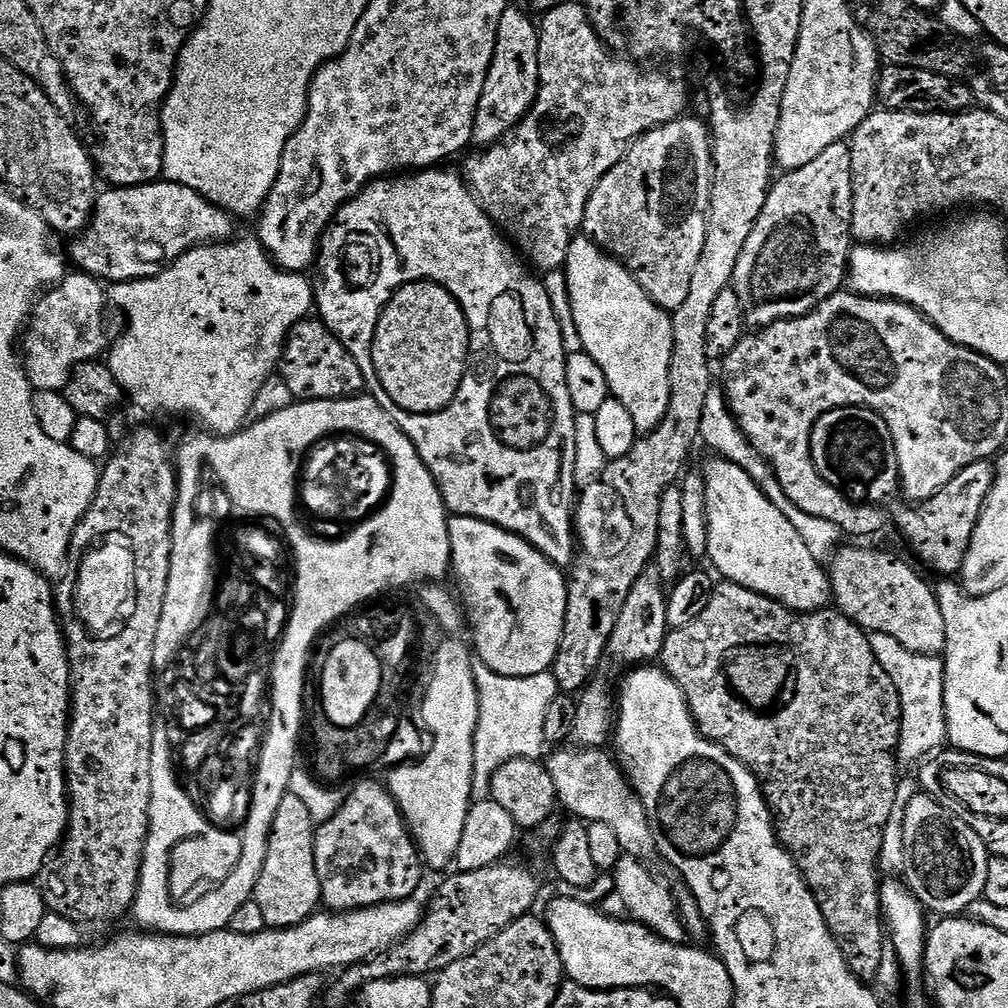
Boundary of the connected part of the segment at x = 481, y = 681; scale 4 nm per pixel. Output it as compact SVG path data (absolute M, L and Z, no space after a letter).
M482 663L475 665L476 689L480 695L480 717L476 727L476 742L474 744L474 766L476 773L472 779L472 795L476 800L489 799L492 786L492 776L502 765L511 760L534 760L546 748L543 727L546 723L546 710L550 710L550 702L558 694L558 685L551 671L534 674L526 678L500 676L490 670L490 666Z

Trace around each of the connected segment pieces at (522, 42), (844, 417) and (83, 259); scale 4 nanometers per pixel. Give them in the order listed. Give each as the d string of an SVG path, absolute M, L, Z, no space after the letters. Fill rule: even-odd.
M512 20L498 22L498 38L494 46L494 58L482 86L482 98L478 98L478 110L474 114L472 144L483 150L503 141L504 137L523 120L541 95L542 77L538 70L538 46L540 29L537 21Z
M835 408L822 414L812 431L812 457L818 474L822 474L826 482L837 486L856 484L857 490L864 495L861 497L869 501L888 500L899 488L901 491L900 459L890 426L886 426L873 408Z
M161 178L150 184L139 184L133 188L112 186L107 190L109 192L101 191L97 195L92 218L82 235L73 239L76 241L72 244L72 256L70 252L71 263L73 260L79 271L86 272L101 282L124 284L128 280L145 280L157 276L190 249L211 244L217 239L216 205L210 203L202 194L190 190L190 186L182 186L173 180Z

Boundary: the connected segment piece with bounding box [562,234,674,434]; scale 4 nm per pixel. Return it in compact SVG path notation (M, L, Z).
M581 234L572 241L568 259L563 261L564 276L568 279L568 308L572 311L572 324L576 327L576 336L580 339L579 347L606 374L609 393L634 418L637 433L652 432L666 418L670 406L670 358L674 338L672 337L672 318L663 308L652 301L650 294L630 274L626 265L621 264L615 256L609 256L587 236Z

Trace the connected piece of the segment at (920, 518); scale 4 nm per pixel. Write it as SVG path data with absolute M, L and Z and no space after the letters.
M991 459L979 460L970 466L966 466L946 487L938 490L929 500L919 501L912 508L900 508L896 512L896 524L904 535L906 543L912 547L912 552L932 572L937 572L937 577L952 578L959 573L964 565L964 559L968 553L968 547L974 534L974 526L978 526L978 518L984 509L984 503L988 501L990 490L994 486L996 466Z

